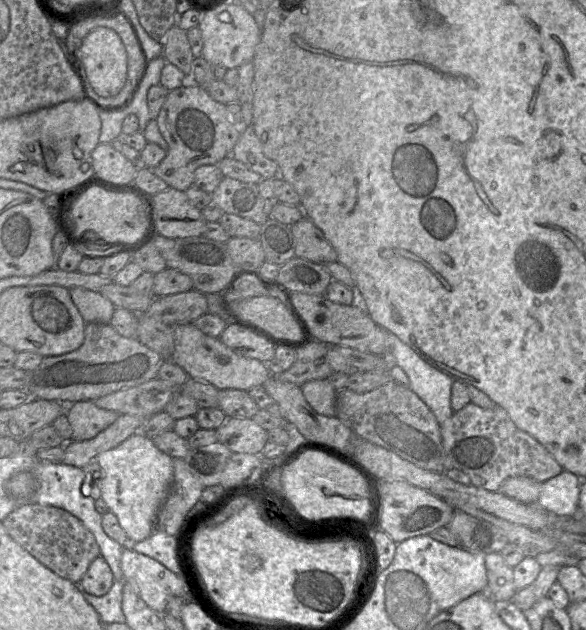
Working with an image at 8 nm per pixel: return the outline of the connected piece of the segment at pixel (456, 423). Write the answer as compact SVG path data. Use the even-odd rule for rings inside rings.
M472 402L440 425L445 470L459 469L466 473L471 484L491 492L498 492L501 484L508 478L527 477L543 483L557 475L564 469L552 454L530 434L517 428L510 419L507 411L500 407L487 409Z

